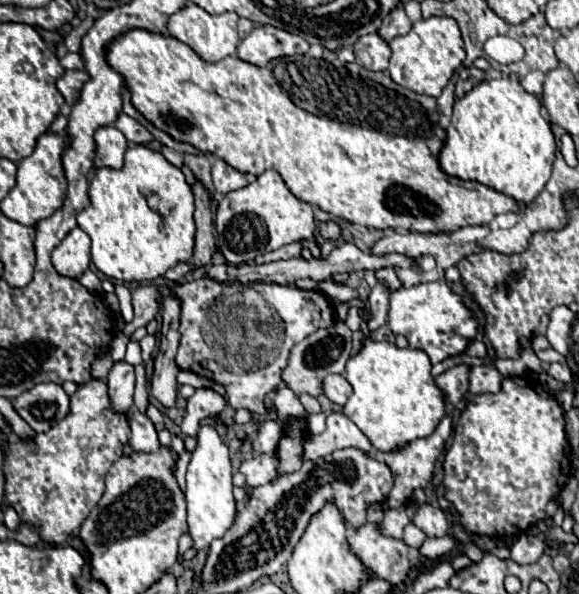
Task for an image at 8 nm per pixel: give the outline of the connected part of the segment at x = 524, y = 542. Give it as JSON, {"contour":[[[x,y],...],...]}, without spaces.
{"contour":[[[521,535],[517,543],[511,547],[511,559],[521,565],[529,565],[535,563],[543,555],[543,551],[545,551],[545,541],[541,537]]]}

